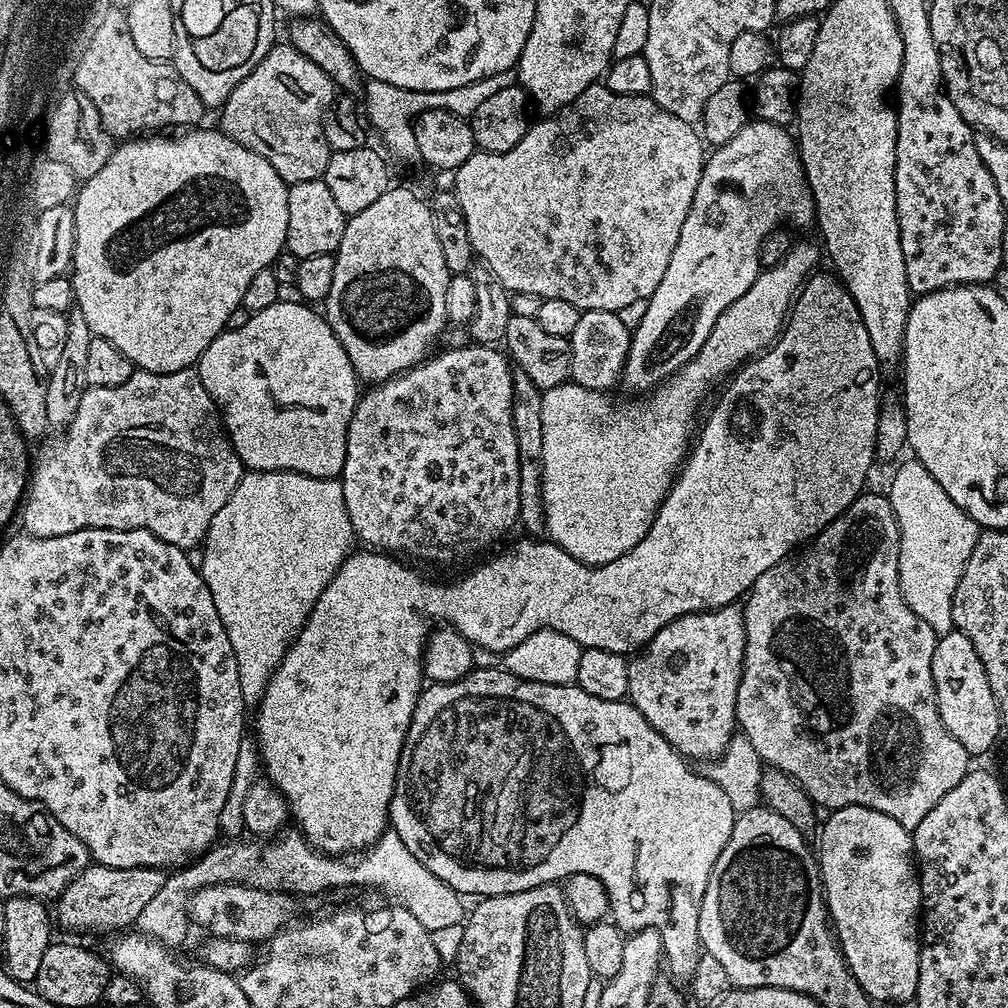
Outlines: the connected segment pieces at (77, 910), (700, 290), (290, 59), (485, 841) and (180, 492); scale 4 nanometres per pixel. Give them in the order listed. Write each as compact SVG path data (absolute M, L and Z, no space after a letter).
M95 862L89 863L88 867L82 870L82 874L78 874L78 878L74 878L70 886L66 886L64 893L55 897L55 923L59 927L61 924L68 932L112 932L111 934L114 934L119 930L131 929L136 923L138 914L142 914L144 907L149 904L150 898L154 898L154 894L162 890L165 879L165 873L158 868L111 868Z
M753 119L751 122L744 124L728 142L719 145L713 151L716 152L713 156L711 153L705 159L702 178L698 182L698 190L694 190L694 202L690 202L690 214L686 214L686 222L682 222L682 234L678 234L678 246L674 246L674 254L670 254L670 266L666 266L666 274L662 278L662 282L658 282L654 294L648 297L646 312L642 314L641 321L638 322L632 332L632 345L624 363L623 387L633 388L636 391L633 393L636 394L645 393L647 390L655 388L657 384L664 383L669 376L678 372L682 365L689 364L698 354L698 350L702 350L706 338L710 338L710 330L714 330L714 324L718 322L722 310L726 310L726 306L730 306L732 302L737 302L742 294L750 290L750 286L755 282L756 276L762 271L762 265L758 259L760 243L770 233L784 226L784 223L793 224L796 228L809 227L811 229L813 227L816 218L816 203L812 200L812 191L808 188L808 179L804 176L804 163L800 160L797 145L794 143L790 132L790 137L788 137L787 131L789 132L787 127L771 124L769 120Z
M280 42L234 86L219 113L219 127L234 142L254 150L254 154L262 154L278 170L285 184L319 180L330 155L324 118L333 99L334 85L322 67L288 42Z
M477 667L475 670L466 673L458 682L450 682L449 684L429 683L421 691L420 697L416 699L416 709L408 727L408 736L404 739L404 748L400 751L400 770L396 773L396 785L392 795L390 828L391 831L398 834L398 838L402 838L402 842L406 842L406 850L410 850L410 854L414 854L414 858L418 858L418 862L422 862L422 866L426 866L426 870L430 870L430 874L434 874L442 882L446 882L446 886L450 886L455 892L459 892L468 898L471 898L471 896L483 898L486 896L514 894L522 890L530 890L534 886L563 882L574 874L594 874L594 878L598 878L602 882L602 886L606 886L606 894L610 898L610 919L612 923L617 924L621 932L625 934L641 932L647 928L655 928L660 933L664 943L667 971L669 968L673 972L671 975L677 981L684 980L684 982L688 982L691 981L694 972L698 970L698 962L702 955L702 945L698 934L698 918L702 914L702 898L706 894L706 886L710 882L710 874L714 870L714 862L718 862L718 854L722 854L726 842L730 842L730 834L734 830L734 822L738 815L730 806L730 798L726 798L726 793L722 791L722 786L714 783L703 771L695 772L691 767L695 768L685 757L670 746L670 742L666 742L666 738L662 734L658 734L658 730L654 730L654 726L650 726L650 722L646 722L646 718L642 713L627 699L603 701L602 698L596 698L588 694L576 682L566 685L544 685L542 682L530 682L529 680L518 678L514 674L505 672L503 668Z
M143 370L133 371L130 378L126 378L126 382L122 382L122 386L102 386L101 388L85 388L81 394L81 401L78 402L77 412L73 416L73 420L66 427L66 433L72 440L68 440L64 444L64 448L68 452L64 452L59 456L58 453L52 452L49 456L44 456L40 461L35 461L34 471L30 476L30 487L26 492L26 499L22 504L22 516L24 512L24 528L23 531L29 536L41 536L42 538L50 538L51 536L61 536L62 534L70 534L77 532L83 528L113 528L114 530L130 530L131 528L144 528L147 532L152 532L158 538L162 538L162 542L173 544L175 548L192 550L192 547L203 545L204 538L208 534L208 527L214 518L214 514L218 514L218 510L222 510L222 506L226 506L226 502L230 498L230 494L238 486L242 475L242 465L238 454L232 449L232 441L226 435L226 429L222 423L222 417L217 409L216 403L212 401L212 395L206 390L206 386L202 386L199 375L195 371L185 370L183 372L146 372Z

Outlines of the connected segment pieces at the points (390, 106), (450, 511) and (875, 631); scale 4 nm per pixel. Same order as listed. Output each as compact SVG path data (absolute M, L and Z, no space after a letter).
M515 68L446 91L406 90L402 87L390 86L390 82L368 80L364 88L364 108L371 127L374 130L376 128L385 146L392 153L408 160L418 154L415 121L426 110L447 108L456 116L470 118L474 110L478 110L478 107L482 106L491 95L498 94L499 90L517 87L517 84L518 77Z
M475 342L469 345L469 348L452 348L449 352L437 351L423 364L418 364L408 369L407 372L393 376L391 380L386 380L382 384L369 387L368 393L365 396L363 393L359 397L356 412L352 415L352 421L348 427L342 483L346 510L352 523L353 533L359 539L361 536L368 543L365 545L369 549L383 549L385 553L399 554L404 558L413 556L416 560L448 560L455 548L468 548L471 544L488 544L495 536L502 535L511 524L517 523L520 479L518 478L518 442L514 438L514 422L512 421L514 368L509 357L499 347L485 346Z
M871 490L861 494L834 522L812 537L799 550L778 561L762 578L752 583L746 599L743 601L744 629L746 630L746 650L744 651L744 669L738 682L738 702L736 703L736 723L739 731L750 738L750 746L758 750L761 760L768 768L776 768L790 778L794 778L806 790L813 804L835 810L846 806L866 806L894 818L904 828L916 828L958 782L970 771L968 751L946 730L936 705L936 687L932 677L932 659L934 646L938 639L930 625L922 622L914 610L906 604L902 586L898 578L898 550L900 549L900 531L892 503L887 495L875 496Z

